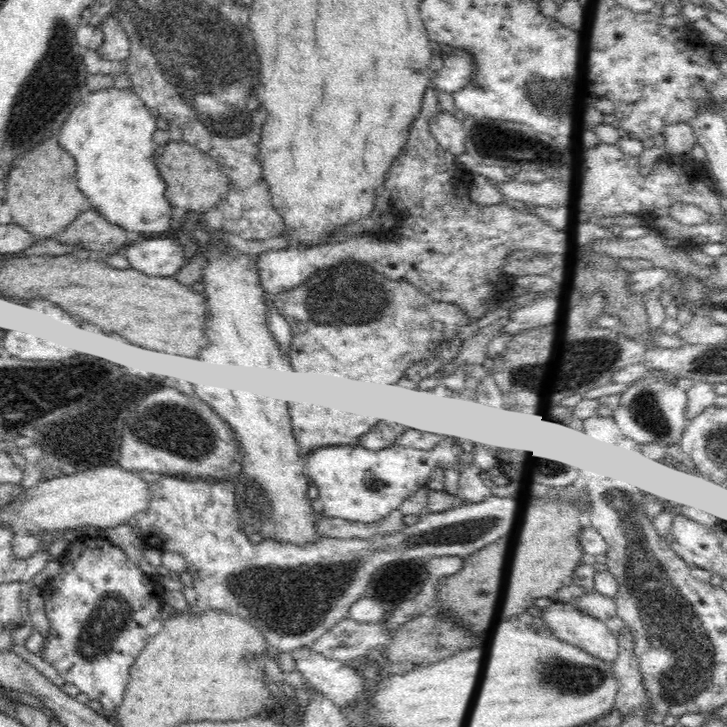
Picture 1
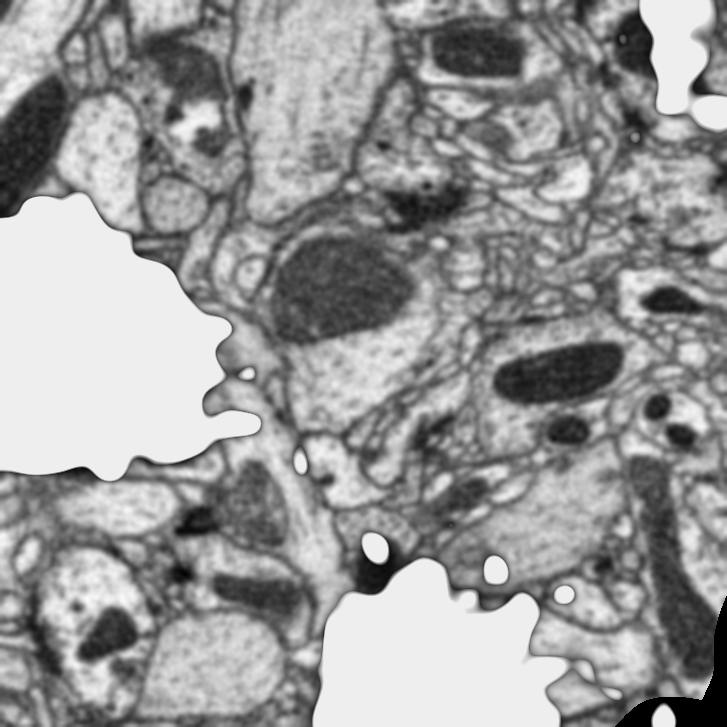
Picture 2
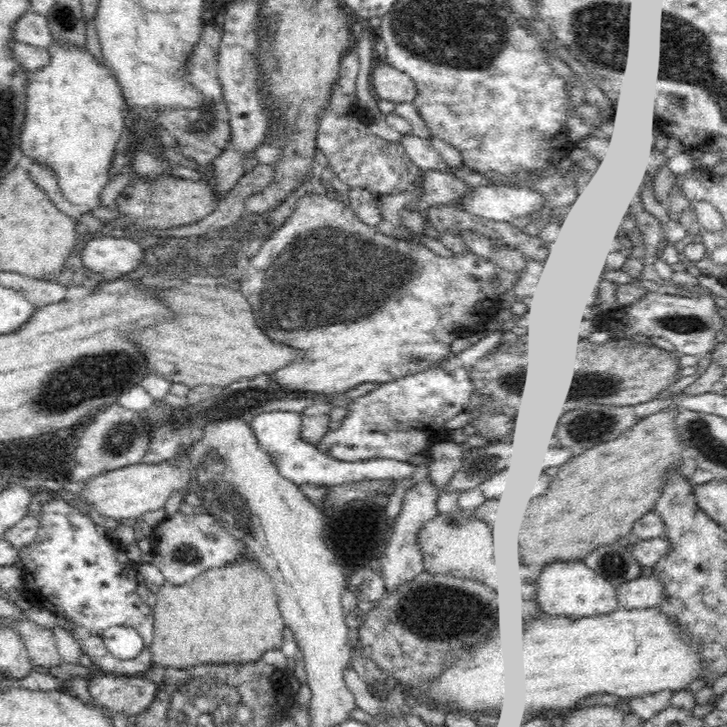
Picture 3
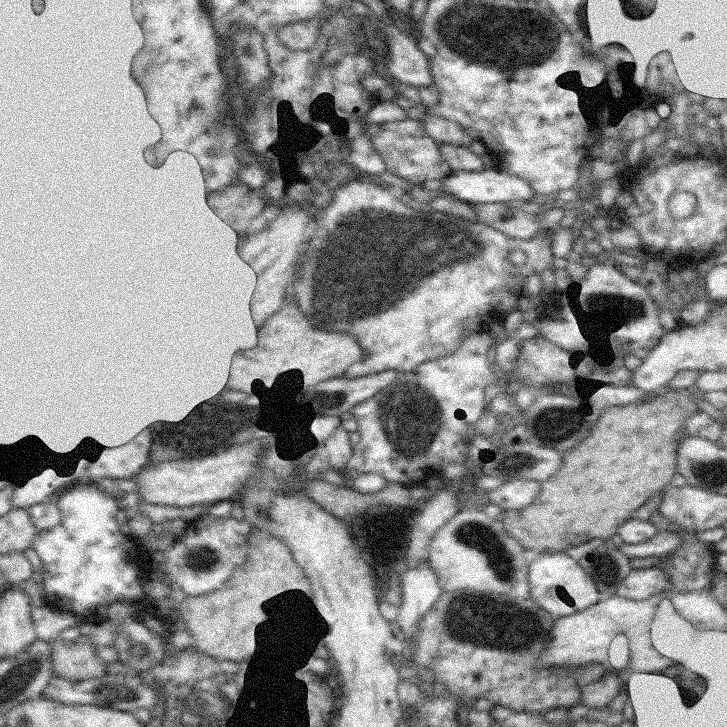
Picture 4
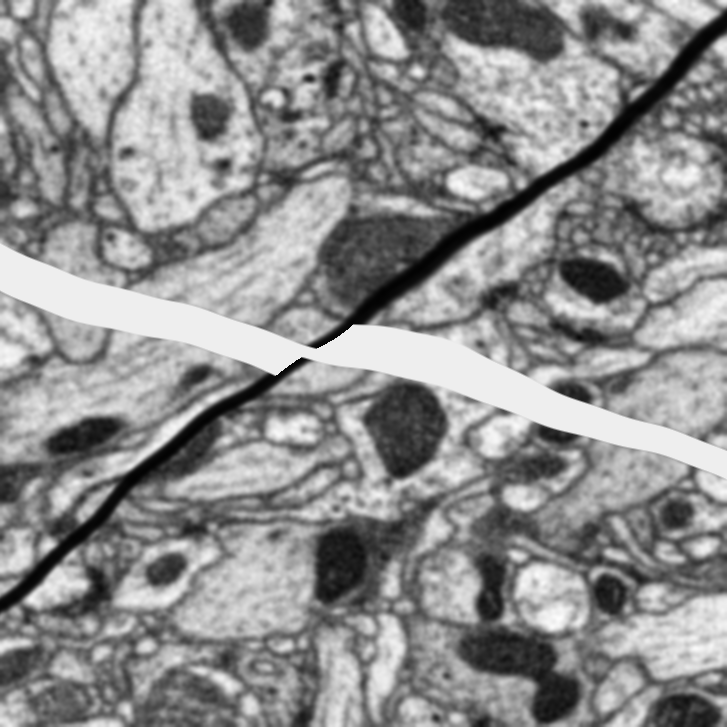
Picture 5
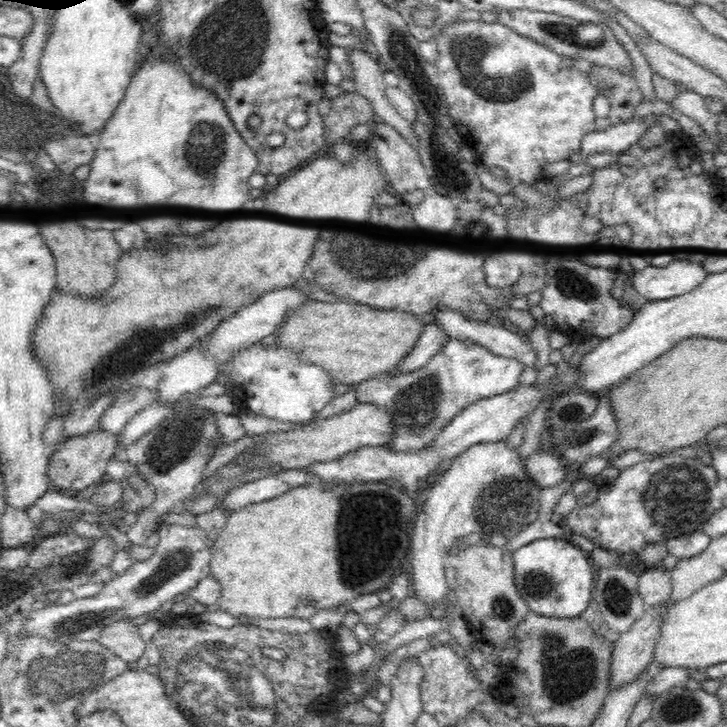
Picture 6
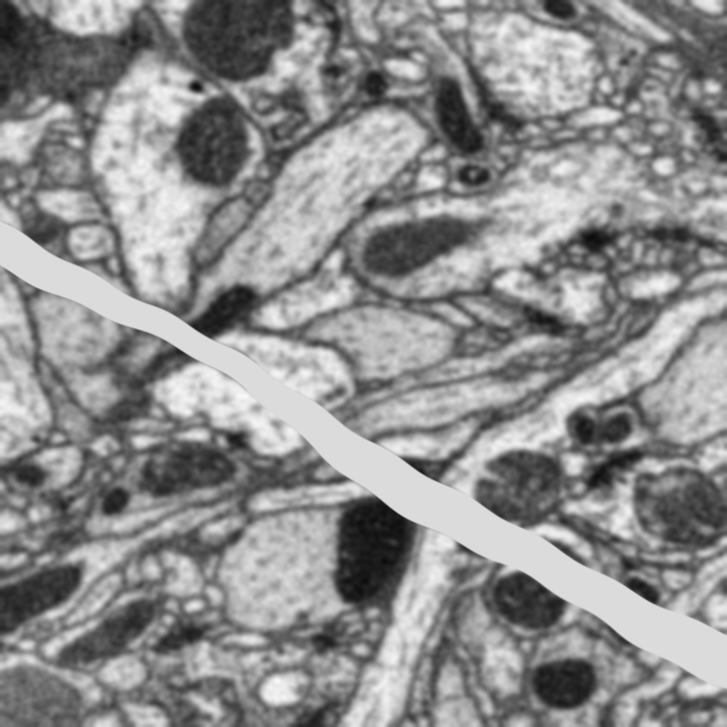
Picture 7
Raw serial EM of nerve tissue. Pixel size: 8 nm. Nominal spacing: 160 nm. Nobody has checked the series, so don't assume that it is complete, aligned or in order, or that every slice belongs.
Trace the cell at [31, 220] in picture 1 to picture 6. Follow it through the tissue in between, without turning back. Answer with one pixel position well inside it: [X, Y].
[85, 258]

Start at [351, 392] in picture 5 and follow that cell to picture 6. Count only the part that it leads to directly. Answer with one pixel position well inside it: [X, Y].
[432, 339]

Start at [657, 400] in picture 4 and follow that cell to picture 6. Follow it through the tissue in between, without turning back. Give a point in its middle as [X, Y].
[701, 384]

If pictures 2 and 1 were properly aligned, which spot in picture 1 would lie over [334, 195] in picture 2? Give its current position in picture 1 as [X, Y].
[355, 193]

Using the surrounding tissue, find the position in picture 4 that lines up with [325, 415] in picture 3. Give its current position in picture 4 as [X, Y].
[351, 421]

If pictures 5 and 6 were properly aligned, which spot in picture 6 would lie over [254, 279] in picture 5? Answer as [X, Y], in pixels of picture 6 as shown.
[241, 259]

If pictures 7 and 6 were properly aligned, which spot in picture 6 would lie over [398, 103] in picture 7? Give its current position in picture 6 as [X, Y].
[382, 127]

